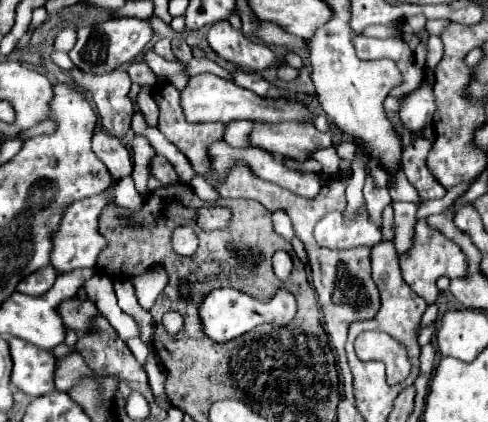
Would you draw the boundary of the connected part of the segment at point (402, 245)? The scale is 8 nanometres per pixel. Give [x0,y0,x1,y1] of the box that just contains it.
[392,202,418,254]

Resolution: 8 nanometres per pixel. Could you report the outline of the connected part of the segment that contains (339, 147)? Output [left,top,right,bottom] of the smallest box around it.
[334,142,356,160]

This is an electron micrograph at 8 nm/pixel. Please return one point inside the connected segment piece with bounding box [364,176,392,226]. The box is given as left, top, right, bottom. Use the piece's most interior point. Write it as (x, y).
(377, 199)

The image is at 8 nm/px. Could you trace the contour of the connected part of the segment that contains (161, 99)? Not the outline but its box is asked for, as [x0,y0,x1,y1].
[154,84,224,174]

